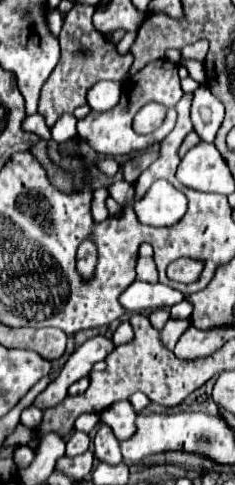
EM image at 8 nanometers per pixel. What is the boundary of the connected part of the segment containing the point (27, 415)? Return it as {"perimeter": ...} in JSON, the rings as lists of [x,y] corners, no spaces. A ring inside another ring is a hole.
{"perimeter":[[[28,406],[28,408],[22,410],[22,420],[20,420],[20,422],[22,422],[26,428],[34,428],[36,424],[40,424],[40,420],[42,420],[42,412],[36,410],[34,406]]]}

